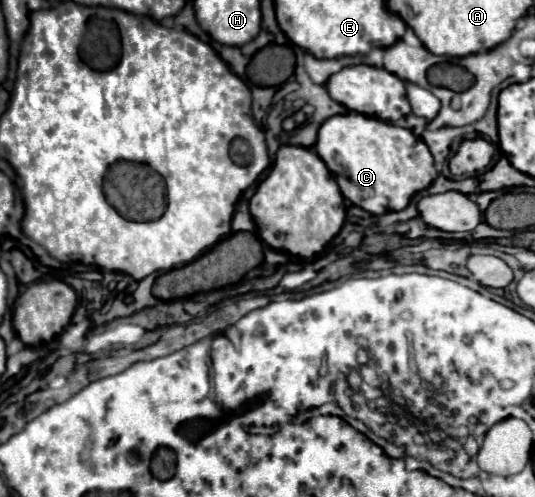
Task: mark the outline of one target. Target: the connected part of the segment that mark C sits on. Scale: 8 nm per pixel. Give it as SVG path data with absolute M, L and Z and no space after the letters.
M354 111L322 123L316 153L332 171L342 195L374 215L404 209L414 193L424 191L436 179L434 157L420 137L410 129Z

